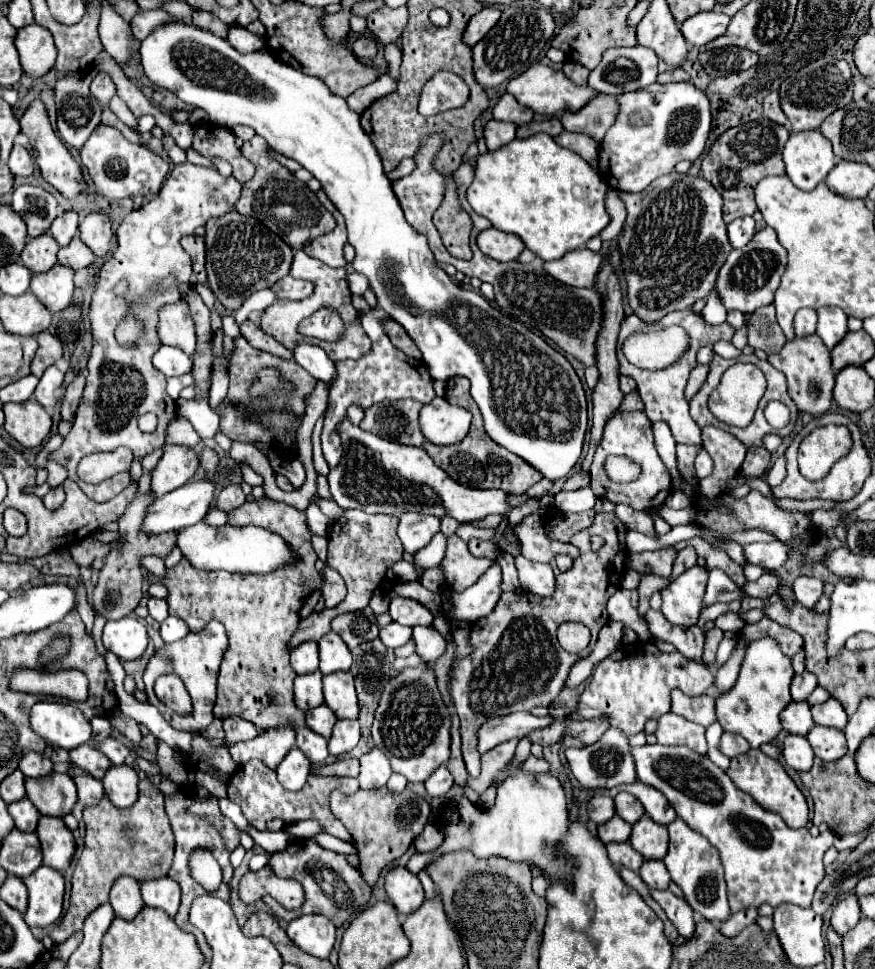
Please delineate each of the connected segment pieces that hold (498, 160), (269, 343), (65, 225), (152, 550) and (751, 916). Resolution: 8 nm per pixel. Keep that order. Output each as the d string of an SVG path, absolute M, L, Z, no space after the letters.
M533 134L525 140L515 138L497 152L479 154L475 164L475 180L467 190L467 200L471 208L491 220L497 230L517 234L537 256L543 260L555 260L585 246L589 238L597 236L609 224L609 214L605 210L607 190L609 186L599 176L599 172L585 164L581 156L573 154L569 148L561 148L549 134Z
M243 322L241 324L241 334L251 346L255 346L259 350L265 350L265 352L281 356L281 358L293 358L293 354L281 342L273 340L273 336L269 336L269 334L261 332L261 328L255 326L253 322Z
M63 212L61 216L57 216L51 224L51 234L53 238L59 242L59 246L69 244L69 240L75 236L77 232L77 224L79 224L79 216L75 212Z
M137 496L127 506L125 514L119 518L119 536L123 544L111 544L111 554L105 558L105 566L99 572L99 580L95 584L93 598L91 598L95 616L103 616L105 620L121 620L125 616L131 616L143 596L141 586L145 580L145 572L143 572L143 566L139 564L139 558L145 554L155 554L165 558L175 546L175 532L165 532L161 536L143 536L139 532L143 514L151 502L153 502L153 496Z
M755 908L741 910L741 912L733 914L729 920L721 922L721 934L727 936L727 938L733 938L733 936L737 936L743 928L747 928L749 924L755 924L755 922L757 922L757 910L755 910Z

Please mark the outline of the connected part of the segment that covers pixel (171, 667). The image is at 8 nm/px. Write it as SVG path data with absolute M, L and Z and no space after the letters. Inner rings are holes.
M209 622L201 632L197 634L187 634L181 642L173 642L173 644L165 644L161 650L157 650L143 674L143 682L145 682L145 692L149 696L149 704L157 706L161 716L177 730L187 730L187 732L203 732L211 722L213 722L213 704L215 704L215 686L217 686L217 676L219 676L219 666L225 654L225 648L229 646L227 642L227 634L225 628L219 622ZM161 674L177 674L181 676L183 684L187 686L191 700L193 700L193 712L189 716L177 716L173 710L165 708L165 704L159 702L159 698L153 692L153 678L159 678Z

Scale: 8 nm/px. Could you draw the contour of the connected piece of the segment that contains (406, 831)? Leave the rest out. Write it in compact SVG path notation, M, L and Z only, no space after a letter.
M387 788L379 790L357 790L355 794L343 794L333 790L331 792L331 812L345 822L345 828L353 836L353 846L359 856L359 872L363 880L373 888L383 866L401 858L409 844L415 840L417 834L429 822L431 806L425 798L405 788L401 794L391 794Z

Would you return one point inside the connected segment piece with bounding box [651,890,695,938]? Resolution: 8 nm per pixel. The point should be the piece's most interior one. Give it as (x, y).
(677, 910)

